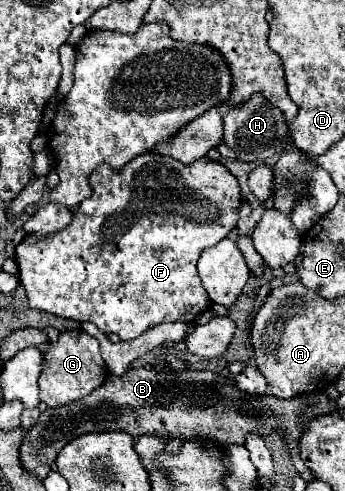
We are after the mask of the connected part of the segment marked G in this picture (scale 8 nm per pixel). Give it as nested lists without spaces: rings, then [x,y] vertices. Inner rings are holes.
[[[83,329],[63,331],[59,333],[57,341],[49,343],[49,349],[45,353],[45,365],[39,375],[41,401],[45,401],[47,407],[59,407],[59,405],[71,403],[75,399],[89,395],[99,385],[103,385],[107,375],[109,375],[109,369],[101,357],[99,341],[87,335]]]

